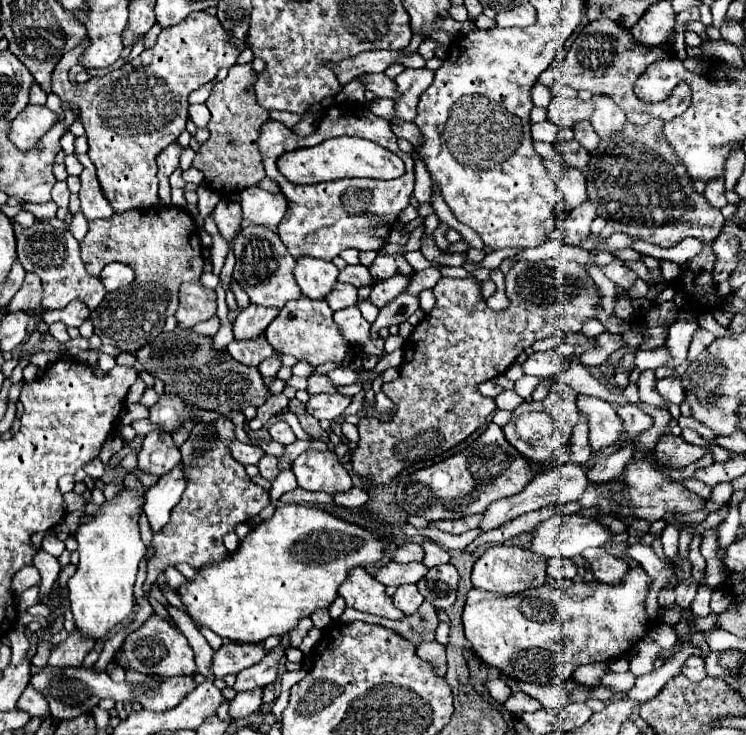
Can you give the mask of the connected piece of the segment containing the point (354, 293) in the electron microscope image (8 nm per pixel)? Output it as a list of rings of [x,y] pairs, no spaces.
[[[336,282],[332,294],[326,296],[326,302],[332,310],[342,310],[342,308],[348,308],[348,306],[354,306],[358,302],[358,290],[350,284],[342,284],[342,282]]]

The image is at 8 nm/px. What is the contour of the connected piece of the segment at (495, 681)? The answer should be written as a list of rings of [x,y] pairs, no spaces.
[[[490,678],[488,684],[486,684],[486,688],[488,688],[488,692],[492,694],[492,698],[494,698],[496,702],[500,702],[500,704],[510,696],[510,688],[504,684],[502,678]]]

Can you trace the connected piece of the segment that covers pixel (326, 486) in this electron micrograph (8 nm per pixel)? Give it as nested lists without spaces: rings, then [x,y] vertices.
[[[310,448],[302,452],[292,462],[292,472],[298,480],[298,486],[310,492],[320,490],[326,494],[338,494],[348,492],[352,488],[352,478],[340,464],[332,448],[326,450]]]

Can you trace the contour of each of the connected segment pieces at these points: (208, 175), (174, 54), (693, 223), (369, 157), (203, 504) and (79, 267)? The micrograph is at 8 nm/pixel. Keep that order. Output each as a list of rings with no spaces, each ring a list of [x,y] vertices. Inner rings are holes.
[[[242,64],[240,68],[230,68],[226,80],[216,82],[206,106],[210,110],[210,140],[200,146],[200,156],[194,158],[194,168],[204,174],[204,184],[220,194],[238,194],[248,186],[256,186],[258,180],[266,176],[262,166],[262,156],[258,150],[258,136],[264,122],[270,120],[268,110],[258,106],[254,98],[254,72],[252,64]]]
[[[194,12],[178,26],[162,30],[156,46],[142,52],[132,62],[132,68],[122,66],[104,78],[92,78],[82,84],[82,94],[78,94],[68,80],[68,70],[78,64],[88,42],[86,38],[82,46],[62,56],[52,74],[52,92],[58,94],[60,100],[74,102],[80,108],[78,118],[84,124],[90,144],[88,156],[96,166],[102,194],[110,202],[114,214],[156,206],[160,202],[156,156],[168,144],[176,142],[186,128],[190,92],[212,82],[220,68],[234,66],[240,52],[228,44],[228,32],[216,16]],[[108,78],[112,88],[104,86]]]
[[[654,120],[642,128],[626,124],[626,128],[604,142],[602,154],[596,154],[588,166],[588,198],[616,232],[628,234],[638,240],[652,242],[662,248],[676,246],[680,240],[692,236],[704,242],[704,250],[694,258],[680,264],[682,274],[698,274],[706,278],[706,286],[698,288],[698,298],[690,298],[690,310],[704,314],[722,308],[718,296],[718,284],[710,278],[712,274],[712,242],[724,226],[724,216],[706,204],[704,196],[694,190],[690,176],[682,162],[662,134],[662,122]]]
[[[340,136],[326,140],[314,148],[302,148],[290,154],[284,154],[278,160],[278,170],[286,174],[286,178],[294,184],[318,184],[338,178],[380,178],[392,180],[404,174],[404,162],[392,154],[390,150],[376,146],[370,140],[354,138],[354,136]]]
[[[218,420],[218,422],[198,422],[190,434],[190,438],[180,446],[182,450],[182,464],[184,470],[188,474],[188,486],[182,494],[182,500],[172,508],[172,516],[170,522],[158,532],[154,534],[152,546],[154,546],[154,558],[148,562],[148,578],[144,582],[144,596],[138,598],[138,610],[134,612],[132,622],[118,630],[112,632],[110,638],[104,644],[104,650],[96,662],[96,670],[106,670],[106,666],[114,660],[116,650],[120,648],[120,644],[124,642],[124,638],[136,630],[138,626],[142,626],[142,622],[146,622],[146,618],[150,618],[154,614],[150,602],[148,602],[148,592],[150,592],[150,584],[156,580],[156,576],[162,574],[162,570],[166,566],[178,564],[178,562],[186,562],[192,568],[200,568],[208,562],[220,562],[222,558],[226,558],[226,548],[224,548],[224,534],[232,532],[236,524],[240,522],[248,522],[252,516],[256,516],[264,506],[268,506],[270,502],[270,494],[256,486],[244,466],[240,462],[236,462],[230,454],[228,444],[234,440],[234,424],[232,420]]]
[[[14,224],[16,240],[18,240],[18,262],[26,272],[34,272],[40,276],[44,286],[42,308],[62,308],[72,300],[82,300],[90,310],[96,310],[98,304],[108,294],[102,286],[102,280],[90,276],[80,258],[80,244],[68,230],[58,230],[50,224],[34,224],[28,230]]]

